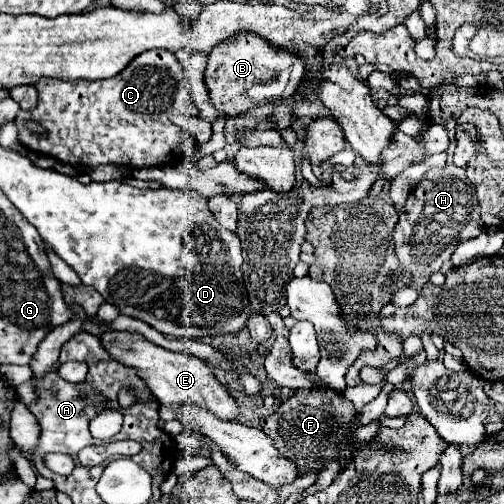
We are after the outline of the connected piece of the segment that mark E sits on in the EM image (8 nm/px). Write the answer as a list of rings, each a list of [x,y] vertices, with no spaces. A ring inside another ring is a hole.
[[[105,331],[101,337],[101,343],[111,353],[113,359],[129,367],[135,367],[139,377],[145,379],[145,383],[149,385],[151,393],[159,399],[159,403],[165,403],[165,407],[159,411],[159,417],[163,421],[173,419],[173,407],[177,407],[177,403],[191,403],[197,407],[205,407],[207,411],[213,411],[217,419],[229,419],[233,423],[239,423],[241,413],[239,413],[235,399],[229,395],[225,385],[217,381],[217,377],[199,357],[191,353],[167,351],[143,339],[141,335],[127,333],[127,331]]]

